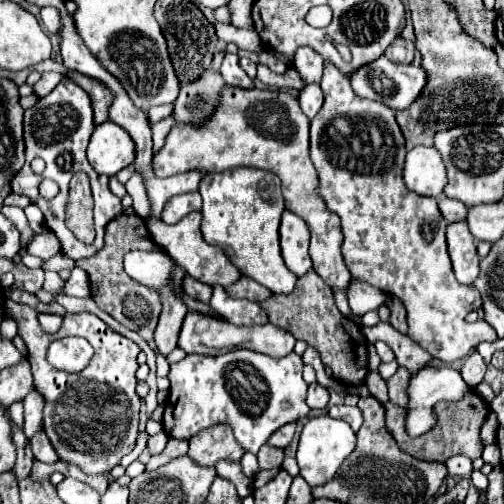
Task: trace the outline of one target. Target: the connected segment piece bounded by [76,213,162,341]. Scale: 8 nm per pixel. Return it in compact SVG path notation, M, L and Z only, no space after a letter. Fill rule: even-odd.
M122 213L106 225L104 249L98 251L98 255L94 255L92 259L76 261L76 267L84 269L88 273L90 291L92 291L92 299L96 301L96 305L102 311L106 311L108 315L112 315L116 321L126 325L130 331L136 331L144 341L154 339L154 331L158 323L158 317L160 317L160 311L162 311L162 299L160 299L158 291L134 281L132 277L128 277L124 267L122 267L122 259L132 249L152 251L154 247L156 245L154 245L152 237L146 229L146 221L138 215Z

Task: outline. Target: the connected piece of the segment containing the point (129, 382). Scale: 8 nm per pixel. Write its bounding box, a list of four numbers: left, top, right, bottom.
[6,301,140,475]

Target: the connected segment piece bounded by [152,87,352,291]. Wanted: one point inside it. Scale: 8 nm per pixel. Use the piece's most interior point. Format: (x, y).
(264, 129)

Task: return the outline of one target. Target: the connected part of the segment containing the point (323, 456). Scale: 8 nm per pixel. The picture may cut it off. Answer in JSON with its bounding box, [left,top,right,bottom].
[298,415,356,485]

